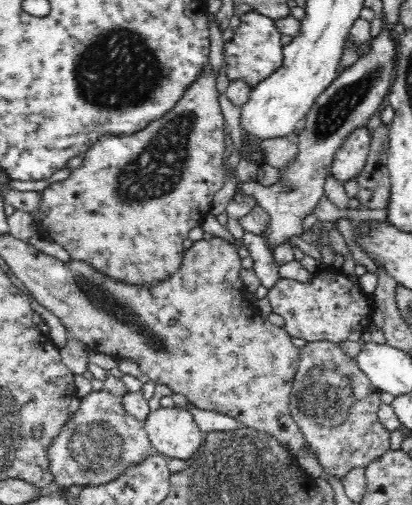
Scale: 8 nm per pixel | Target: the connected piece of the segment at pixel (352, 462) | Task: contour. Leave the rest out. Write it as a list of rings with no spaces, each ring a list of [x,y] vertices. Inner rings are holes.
[[[328,340],[307,341],[305,346],[299,348],[299,368],[290,395],[290,414],[326,474],[341,481],[351,468],[365,469],[371,462],[390,452],[389,431],[378,418],[381,394],[355,359],[349,357],[337,343]]]

